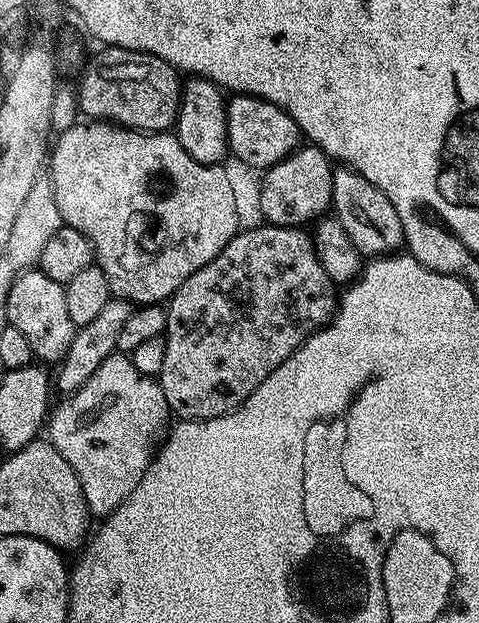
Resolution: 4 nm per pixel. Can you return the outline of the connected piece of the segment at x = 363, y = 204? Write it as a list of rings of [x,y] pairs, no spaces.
[[[341,165],[334,170],[331,207],[335,218],[343,225],[347,237],[351,237],[362,256],[380,257],[402,250],[405,230],[395,205],[391,205],[387,193],[383,193],[374,183],[367,181],[367,177],[360,175],[356,169]]]

